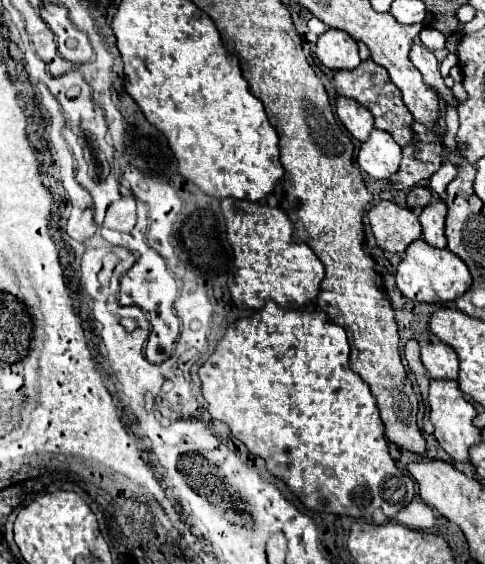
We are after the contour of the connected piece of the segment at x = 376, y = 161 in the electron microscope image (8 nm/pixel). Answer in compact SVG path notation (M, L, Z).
M373 130L369 142L363 142L357 154L357 164L373 180L389 180L401 164L401 146L381 130Z

